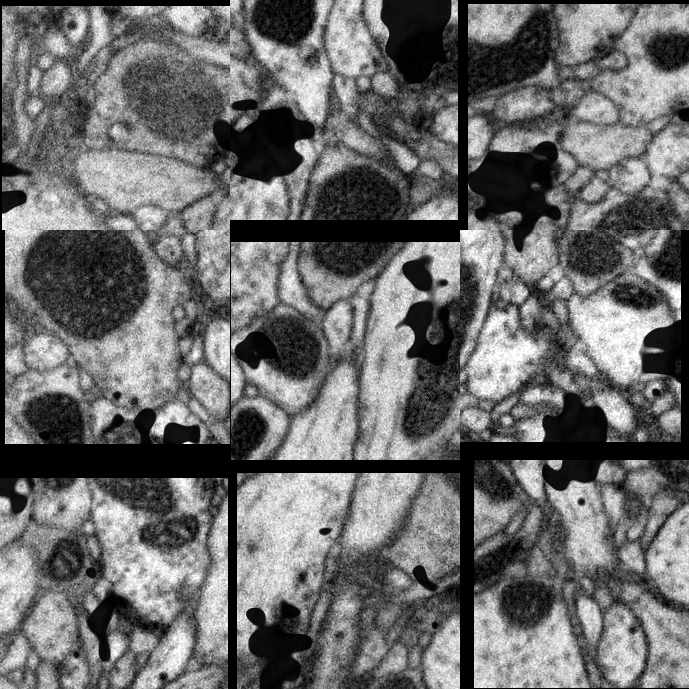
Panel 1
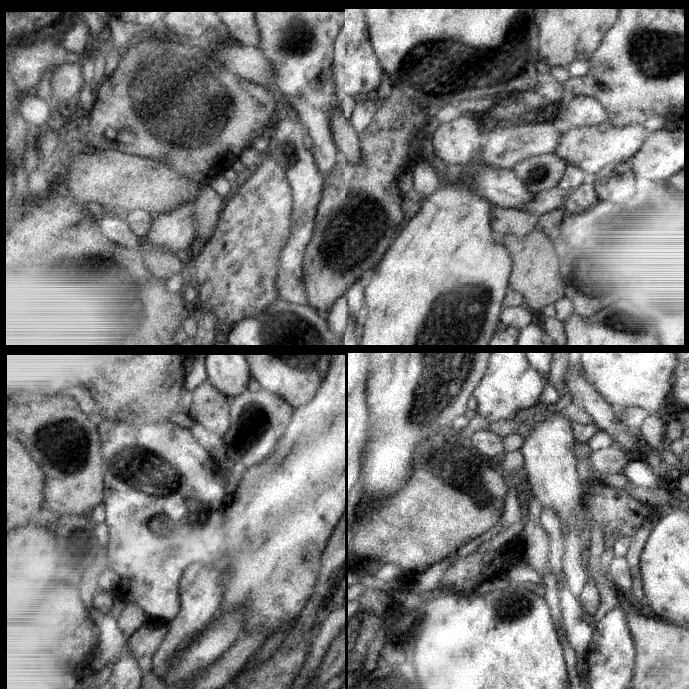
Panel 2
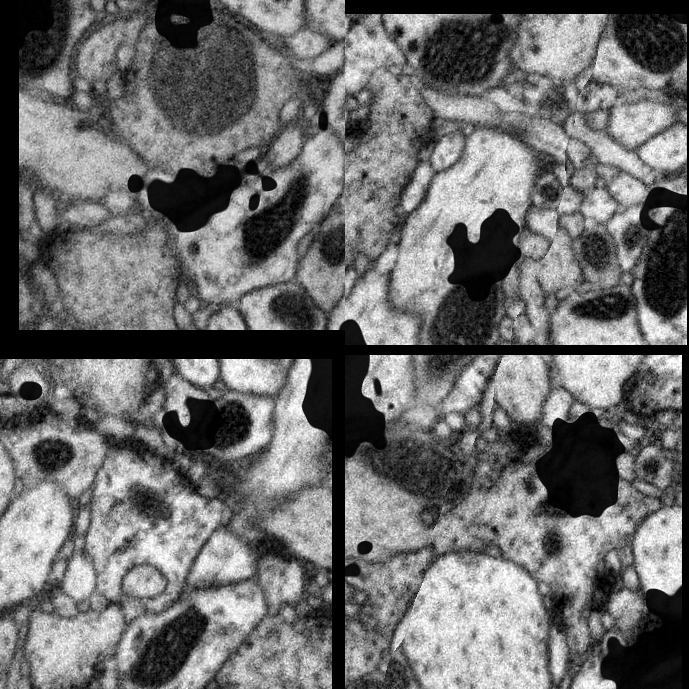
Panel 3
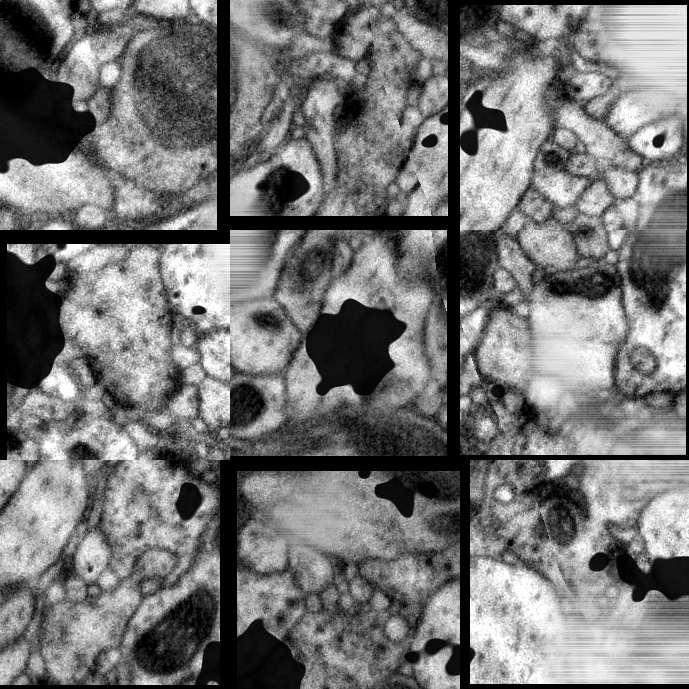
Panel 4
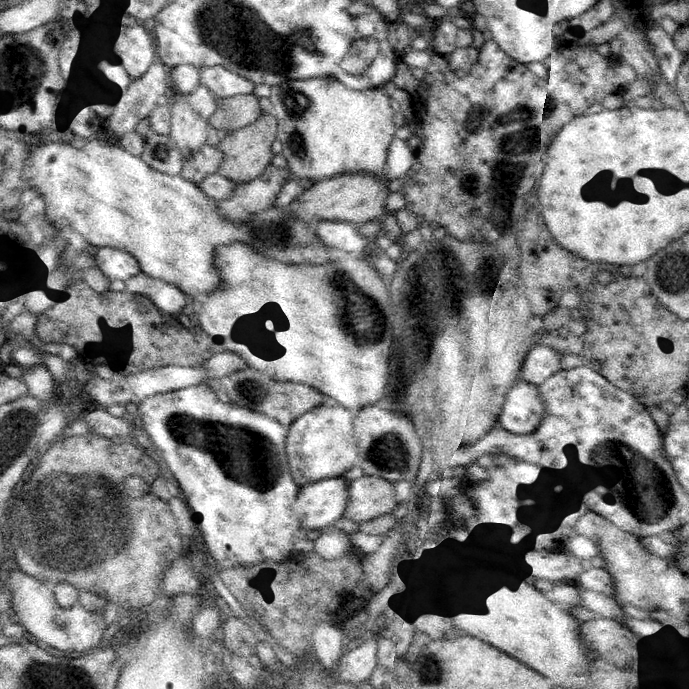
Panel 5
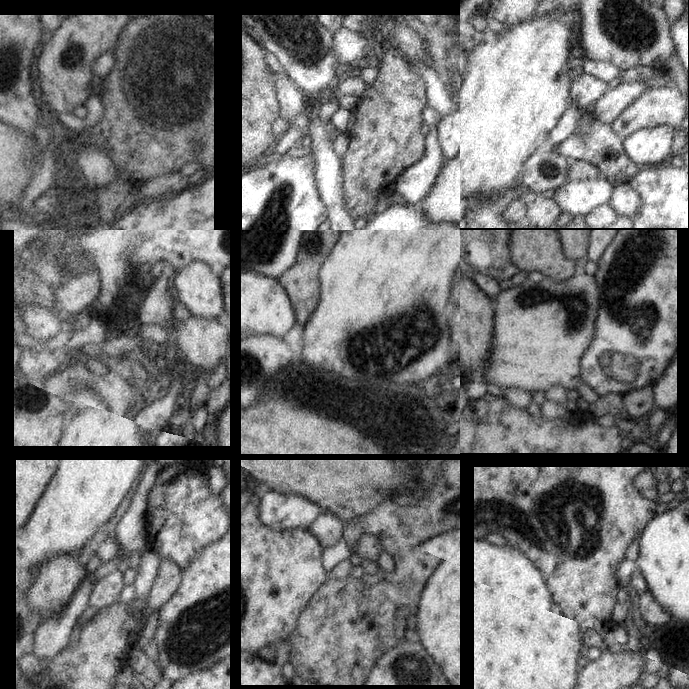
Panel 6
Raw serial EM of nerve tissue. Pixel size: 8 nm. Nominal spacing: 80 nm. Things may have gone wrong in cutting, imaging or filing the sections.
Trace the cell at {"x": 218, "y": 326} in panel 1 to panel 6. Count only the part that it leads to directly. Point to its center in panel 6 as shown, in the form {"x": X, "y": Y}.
{"x": 198, "y": 287}

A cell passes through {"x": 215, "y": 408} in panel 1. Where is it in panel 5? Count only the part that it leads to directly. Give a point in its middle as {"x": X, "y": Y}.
{"x": 370, "y": 495}

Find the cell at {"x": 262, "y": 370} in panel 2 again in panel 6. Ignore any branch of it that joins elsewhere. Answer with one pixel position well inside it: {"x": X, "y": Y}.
{"x": 253, "y": 304}

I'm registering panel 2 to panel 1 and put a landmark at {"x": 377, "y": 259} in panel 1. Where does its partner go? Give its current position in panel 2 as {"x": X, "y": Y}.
{"x": 370, "y": 257}

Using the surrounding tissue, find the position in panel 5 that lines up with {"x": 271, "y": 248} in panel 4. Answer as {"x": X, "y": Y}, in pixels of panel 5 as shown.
{"x": 236, "y": 431}

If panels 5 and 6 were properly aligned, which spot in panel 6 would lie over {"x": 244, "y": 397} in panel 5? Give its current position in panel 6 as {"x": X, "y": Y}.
{"x": 310, "y": 234}

